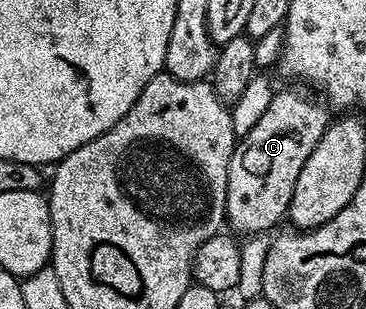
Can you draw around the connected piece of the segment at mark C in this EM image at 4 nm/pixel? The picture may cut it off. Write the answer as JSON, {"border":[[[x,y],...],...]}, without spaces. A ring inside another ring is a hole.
{"border":[[[277,89],[270,106],[258,119],[258,124],[251,128],[248,135],[237,141],[234,152],[230,156],[230,168],[226,176],[226,212],[224,217],[227,225],[237,235],[266,234],[275,231],[281,221],[285,221],[288,205],[294,196],[294,184],[298,184],[298,172],[302,172],[302,164],[310,160],[310,152],[322,140],[324,129],[330,121],[330,110],[323,101],[311,98],[313,95],[307,89],[281,90]]]}

